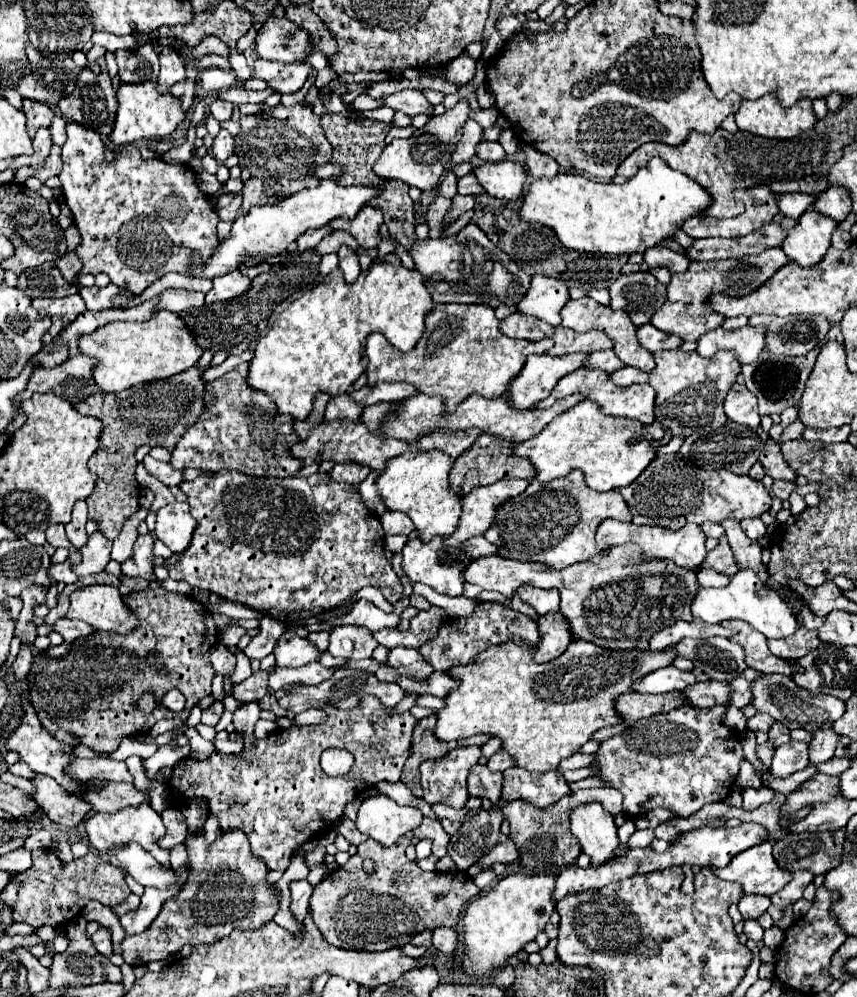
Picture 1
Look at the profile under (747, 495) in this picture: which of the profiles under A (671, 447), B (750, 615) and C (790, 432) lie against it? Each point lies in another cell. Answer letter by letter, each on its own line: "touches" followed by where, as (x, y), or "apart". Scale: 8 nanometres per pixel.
A: touches (668, 454)
B: apart
C: apart

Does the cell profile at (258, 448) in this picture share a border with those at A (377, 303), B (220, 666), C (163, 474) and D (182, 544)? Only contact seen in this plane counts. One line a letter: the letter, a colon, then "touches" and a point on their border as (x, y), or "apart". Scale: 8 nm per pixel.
A: touches (265, 394)
B: apart
C: touches (173, 467)
D: apart

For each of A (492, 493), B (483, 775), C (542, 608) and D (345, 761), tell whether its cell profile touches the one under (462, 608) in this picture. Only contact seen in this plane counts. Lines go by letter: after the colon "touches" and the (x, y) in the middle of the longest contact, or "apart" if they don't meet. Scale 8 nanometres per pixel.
A: apart
B: apart
C: apart
D: apart

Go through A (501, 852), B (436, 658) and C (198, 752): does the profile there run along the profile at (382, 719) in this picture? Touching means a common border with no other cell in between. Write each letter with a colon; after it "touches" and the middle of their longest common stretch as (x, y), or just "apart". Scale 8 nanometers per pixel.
A: apart
B: apart
C: touches (201, 760)

